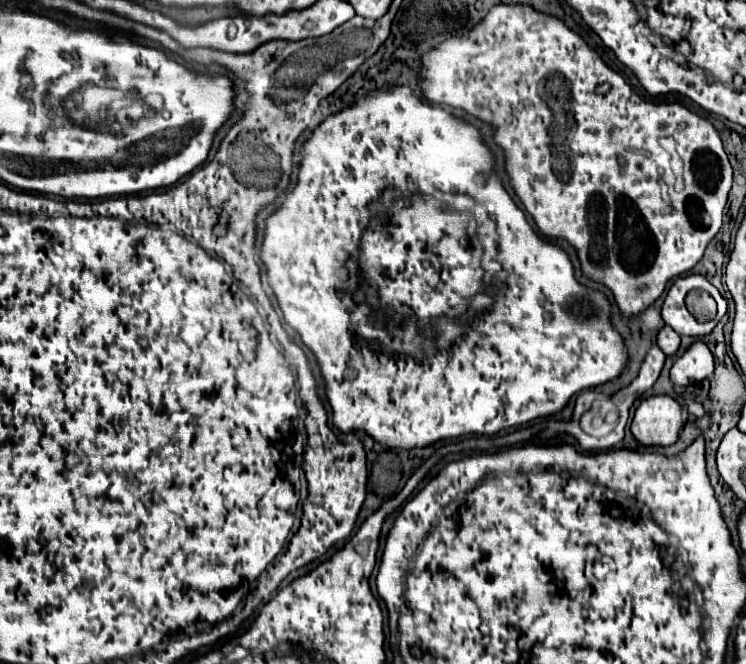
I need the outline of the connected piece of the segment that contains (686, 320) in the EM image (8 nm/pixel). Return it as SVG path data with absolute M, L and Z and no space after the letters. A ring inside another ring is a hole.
M689 274L689 276L681 276L677 278L667 296L665 296L665 302L663 302L663 308L661 308L661 316L665 320L667 326L671 326L679 336L705 336L709 334L715 324L723 318L723 314L727 312L727 302L723 300L723 296L719 294L719 290L705 278L705 276L699 276L699 274ZM693 288L703 288L707 290L711 296L715 296L715 302L719 304L719 312L717 312L717 318L711 320L711 322L705 322L705 324L699 324L685 308L685 294Z

